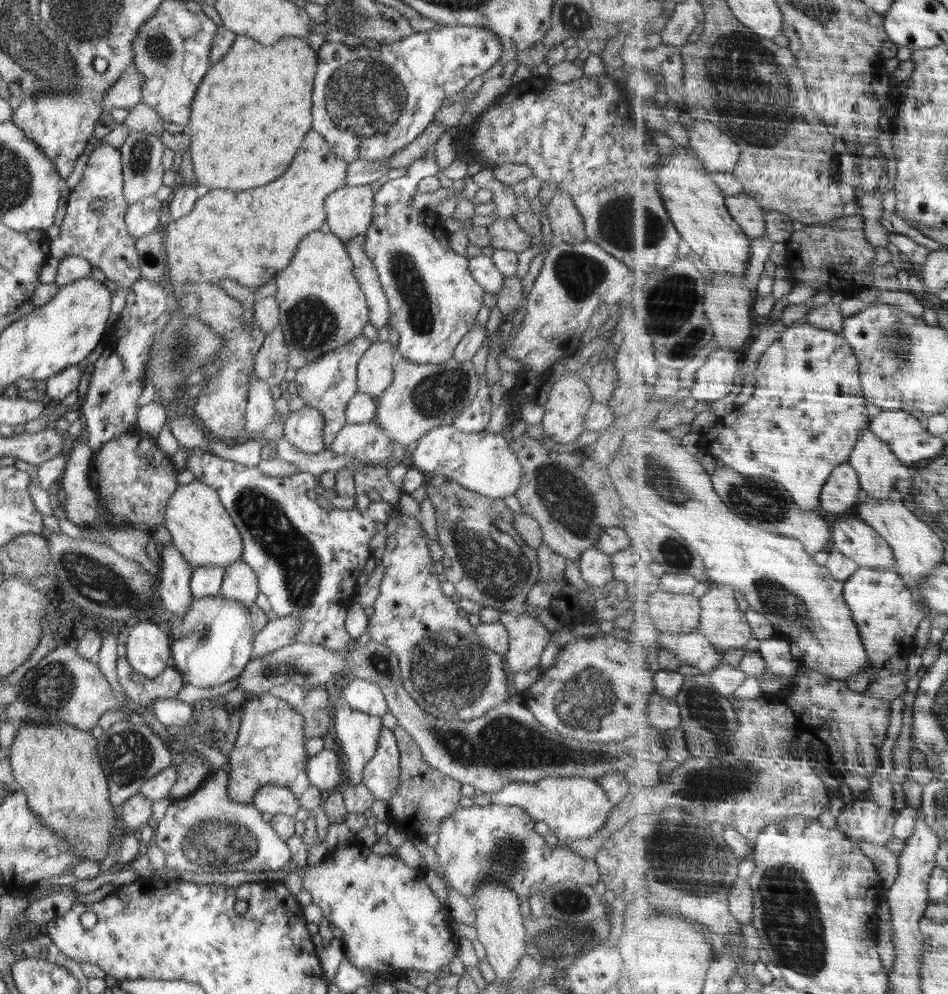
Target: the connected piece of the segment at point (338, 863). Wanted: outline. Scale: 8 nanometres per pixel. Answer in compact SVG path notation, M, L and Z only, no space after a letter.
M352 845L346 848L335 849L331 851L326 859L318 864L307 864L303 867L304 882L303 889L310 892L312 898L312 904L320 907L322 910L323 918L328 920L329 923L336 925L342 931L342 945L344 948L345 958L354 966L360 970L360 974L370 972L370 970L380 970L380 972L386 972L388 967L407 972L408 970L417 970L419 972L430 972L432 974L438 974L442 972L442 966L448 966L448 964L457 955L458 942L452 932L450 922L452 918L446 905L440 904L440 900L434 896L434 893L430 890L430 887L424 881L424 872L410 868L404 861L401 861L394 853L387 854L386 856L378 856L378 854L367 853L367 849L363 851L360 848Z

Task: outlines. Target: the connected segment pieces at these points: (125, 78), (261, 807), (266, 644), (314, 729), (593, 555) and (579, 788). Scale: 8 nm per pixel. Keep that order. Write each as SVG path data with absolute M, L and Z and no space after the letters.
M133 65L124 70L120 79L108 89L108 93L101 100L103 111L112 108L131 109L142 100L142 85L144 80Z
M275 784L261 786L255 792L251 804L261 813L285 814L291 817L300 809L298 799L290 790Z
M294 616L277 617L268 621L264 628L255 634L253 656L260 658L288 644L292 644L299 631L299 620Z
M318 687L307 691L304 704L298 710L305 720L305 737L323 737L332 729L332 706L328 703L330 688Z
M595 546L587 548L580 556L582 579L592 586L604 586L613 578L611 558Z
M549 776L534 783L511 782L490 796L492 803L520 807L536 822L545 822L548 832L554 832L561 845L596 834L605 825L613 807L598 781L579 776Z

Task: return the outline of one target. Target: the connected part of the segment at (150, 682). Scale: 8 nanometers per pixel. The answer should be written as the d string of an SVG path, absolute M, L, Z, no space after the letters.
M124 658L117 662L117 675L126 699L143 708L152 706L156 700L177 698L185 685L174 666L166 667L154 678L148 678L138 674Z

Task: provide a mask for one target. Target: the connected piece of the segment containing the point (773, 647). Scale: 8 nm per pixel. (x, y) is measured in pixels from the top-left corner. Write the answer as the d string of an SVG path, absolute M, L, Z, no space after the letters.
M772 636L760 640L758 650L767 660L768 670L776 675L792 676L798 668L802 667L802 662L796 658L791 644L786 639Z

